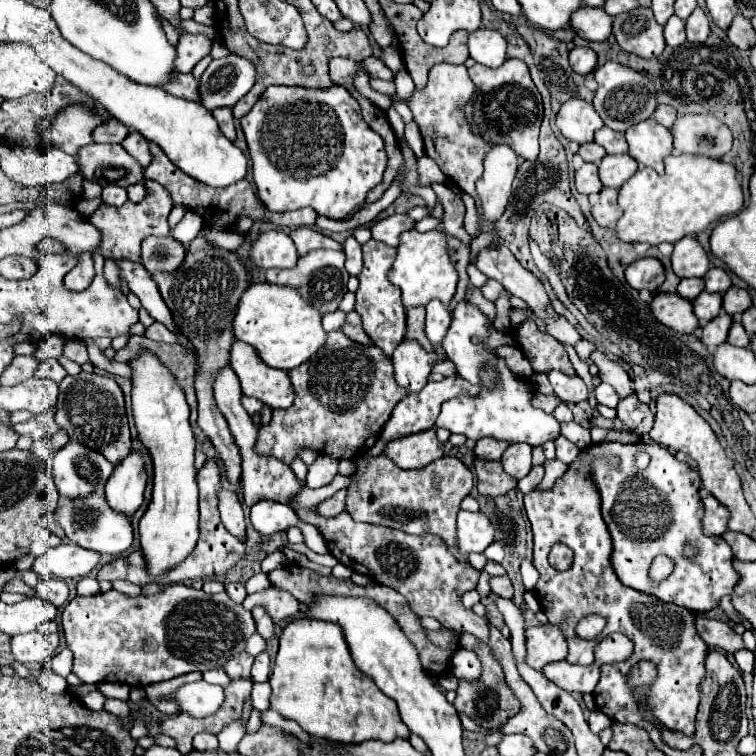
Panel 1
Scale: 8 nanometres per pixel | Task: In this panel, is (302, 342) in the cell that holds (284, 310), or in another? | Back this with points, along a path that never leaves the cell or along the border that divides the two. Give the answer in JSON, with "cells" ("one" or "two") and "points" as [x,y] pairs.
{"cells":"one","points":[[284,330],[303,341]]}

